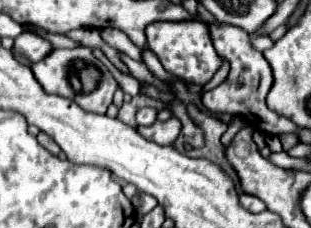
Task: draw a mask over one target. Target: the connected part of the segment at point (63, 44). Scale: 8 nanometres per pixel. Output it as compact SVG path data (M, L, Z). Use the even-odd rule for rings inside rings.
M40 33L39 36L47 39L53 45L54 48L68 48L72 49L75 47L79 47L81 43L79 41L74 41L66 36L60 34L53 34L53 33Z

